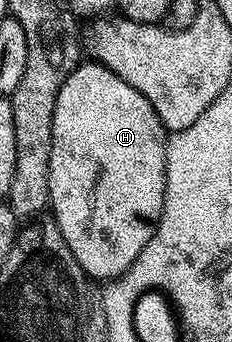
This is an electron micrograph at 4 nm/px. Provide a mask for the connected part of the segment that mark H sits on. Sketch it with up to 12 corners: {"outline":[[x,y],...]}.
{"outline":[[100,64],[52,115],[48,209],[87,278],[164,207],[168,131]]}

